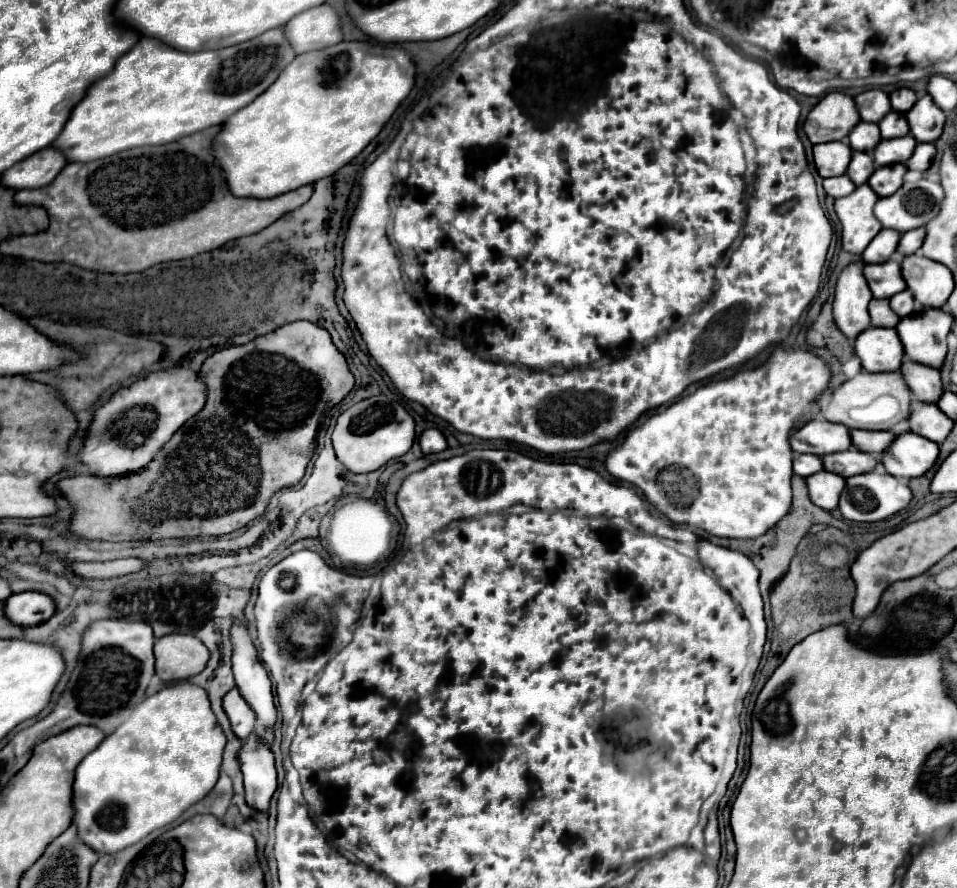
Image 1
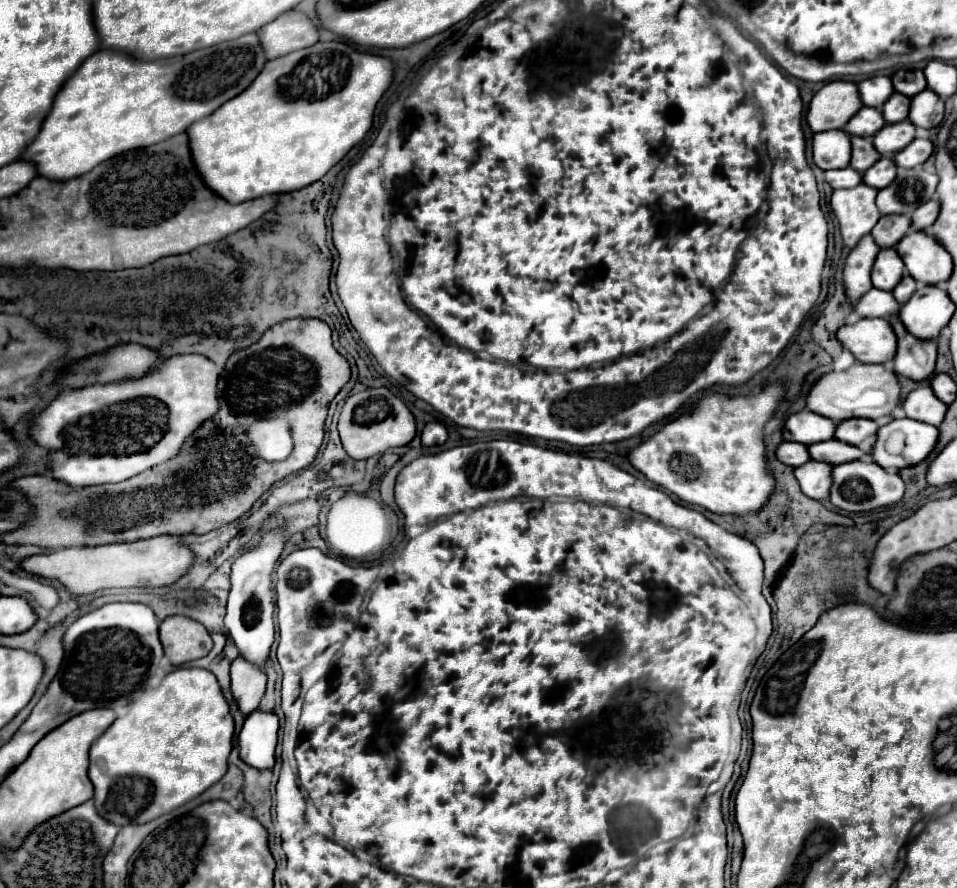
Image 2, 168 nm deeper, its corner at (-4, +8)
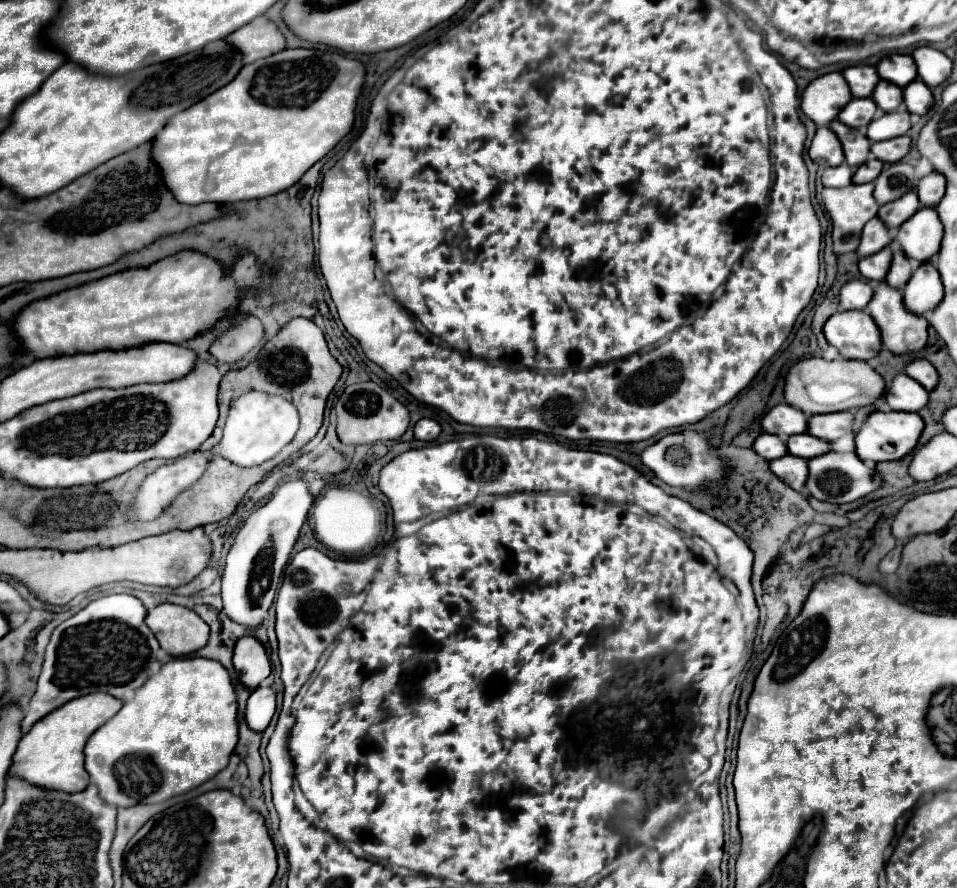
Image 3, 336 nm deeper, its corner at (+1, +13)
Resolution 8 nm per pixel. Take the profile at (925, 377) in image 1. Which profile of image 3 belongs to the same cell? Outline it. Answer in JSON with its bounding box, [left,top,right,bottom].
[867,280,929,354]

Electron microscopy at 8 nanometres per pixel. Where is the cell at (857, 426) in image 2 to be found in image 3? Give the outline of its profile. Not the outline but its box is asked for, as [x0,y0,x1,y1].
[807,412,855,442]

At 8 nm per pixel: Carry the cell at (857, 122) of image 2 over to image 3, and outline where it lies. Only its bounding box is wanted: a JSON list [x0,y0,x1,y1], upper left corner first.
[839,98,877,128]

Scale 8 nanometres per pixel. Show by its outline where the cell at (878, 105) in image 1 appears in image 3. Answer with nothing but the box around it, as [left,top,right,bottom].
[843,64,879,98]

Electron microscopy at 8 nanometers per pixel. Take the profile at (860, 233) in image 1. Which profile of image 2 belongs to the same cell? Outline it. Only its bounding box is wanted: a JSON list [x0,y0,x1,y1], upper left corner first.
[830,183,882,247]

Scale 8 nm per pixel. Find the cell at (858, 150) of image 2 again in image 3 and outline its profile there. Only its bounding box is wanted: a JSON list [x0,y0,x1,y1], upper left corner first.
[829,120,871,168]

